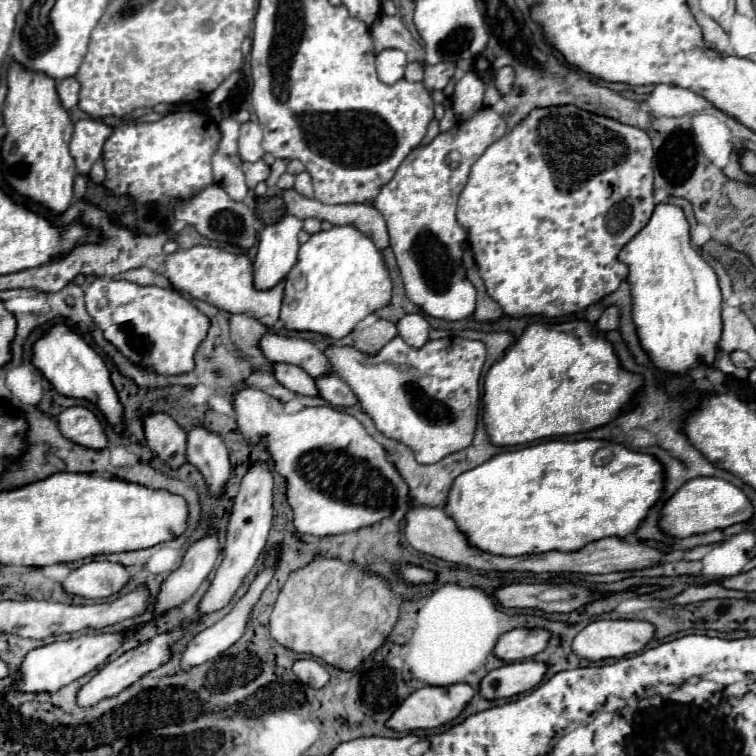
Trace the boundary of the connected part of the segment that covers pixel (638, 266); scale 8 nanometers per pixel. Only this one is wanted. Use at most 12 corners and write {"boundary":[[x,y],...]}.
{"boundary":[[656,204],[618,254],[658,368],[712,364],[716,272],[680,206]]}

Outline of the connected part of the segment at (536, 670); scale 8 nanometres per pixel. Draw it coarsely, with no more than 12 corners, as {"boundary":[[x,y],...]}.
{"boundary":[[544,662],[506,664],[484,676],[480,694],[510,698],[538,686]]}

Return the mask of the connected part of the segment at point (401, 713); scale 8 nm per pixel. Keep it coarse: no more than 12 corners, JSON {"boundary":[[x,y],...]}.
{"boundary":[[470,684],[420,688],[386,724],[398,732],[458,718]]}

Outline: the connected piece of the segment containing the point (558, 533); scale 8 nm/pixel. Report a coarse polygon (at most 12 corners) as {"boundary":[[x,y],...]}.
{"boundary":[[608,440],[502,452],[450,514],[490,554],[638,530],[656,456]]}

